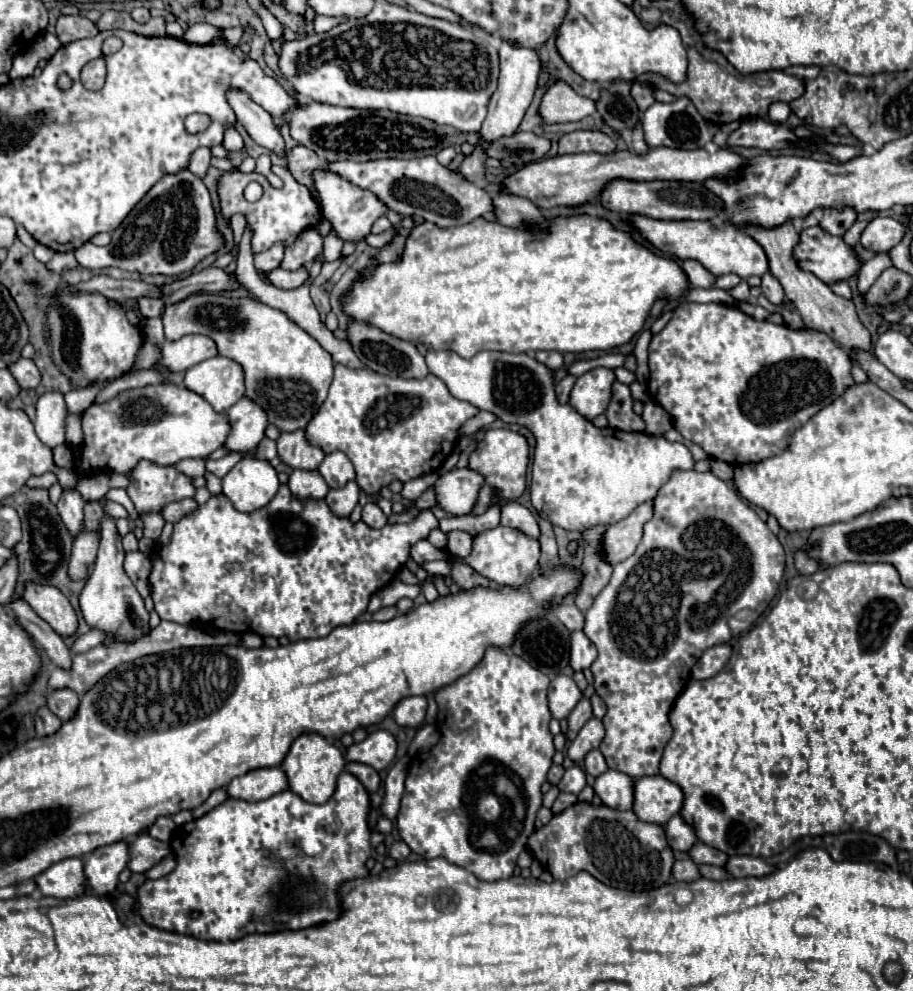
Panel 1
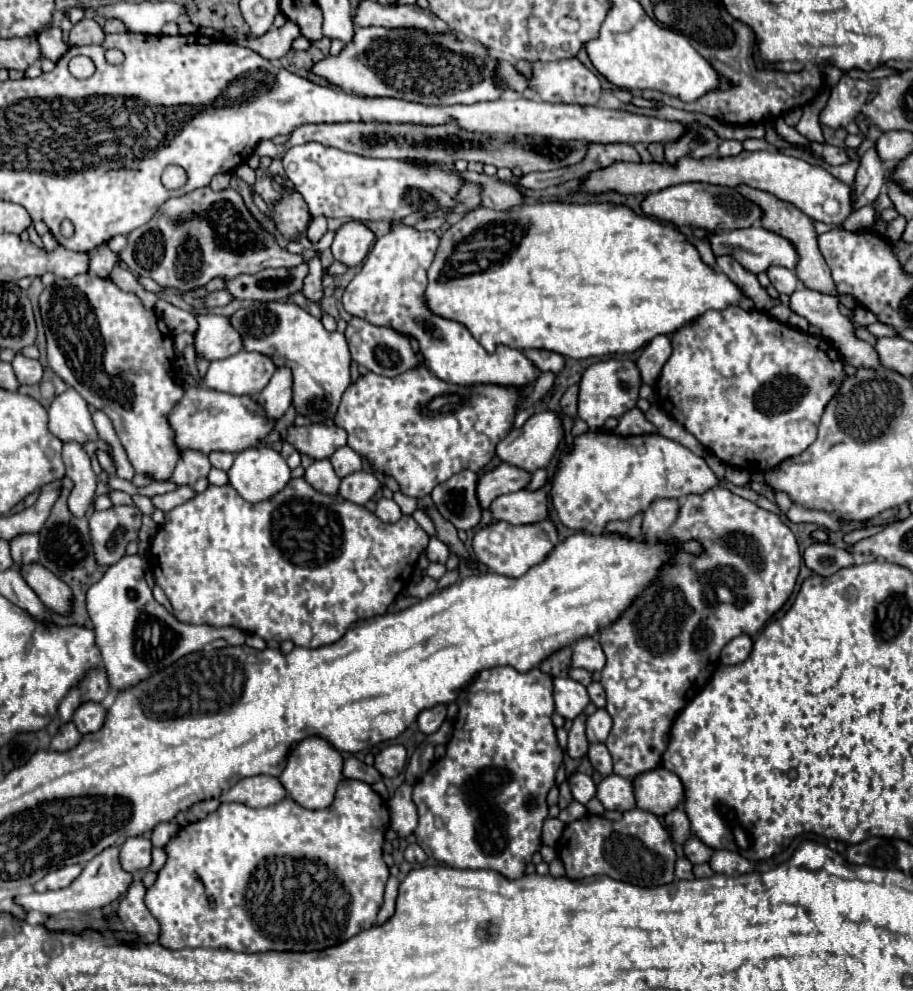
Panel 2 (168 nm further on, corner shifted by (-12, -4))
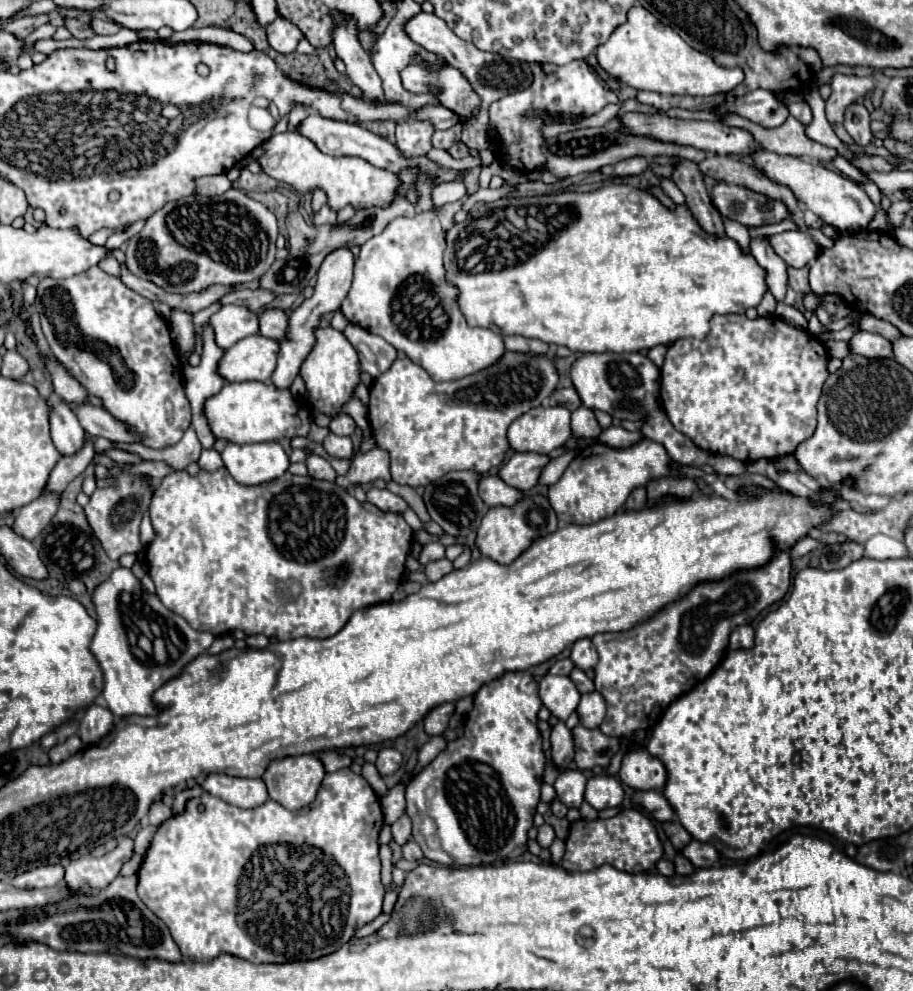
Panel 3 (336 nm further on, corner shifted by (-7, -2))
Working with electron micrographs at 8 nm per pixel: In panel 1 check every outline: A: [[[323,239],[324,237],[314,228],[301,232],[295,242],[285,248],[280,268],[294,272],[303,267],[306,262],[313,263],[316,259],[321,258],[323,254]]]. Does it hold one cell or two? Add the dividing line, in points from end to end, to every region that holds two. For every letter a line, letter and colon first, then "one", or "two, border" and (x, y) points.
A: one

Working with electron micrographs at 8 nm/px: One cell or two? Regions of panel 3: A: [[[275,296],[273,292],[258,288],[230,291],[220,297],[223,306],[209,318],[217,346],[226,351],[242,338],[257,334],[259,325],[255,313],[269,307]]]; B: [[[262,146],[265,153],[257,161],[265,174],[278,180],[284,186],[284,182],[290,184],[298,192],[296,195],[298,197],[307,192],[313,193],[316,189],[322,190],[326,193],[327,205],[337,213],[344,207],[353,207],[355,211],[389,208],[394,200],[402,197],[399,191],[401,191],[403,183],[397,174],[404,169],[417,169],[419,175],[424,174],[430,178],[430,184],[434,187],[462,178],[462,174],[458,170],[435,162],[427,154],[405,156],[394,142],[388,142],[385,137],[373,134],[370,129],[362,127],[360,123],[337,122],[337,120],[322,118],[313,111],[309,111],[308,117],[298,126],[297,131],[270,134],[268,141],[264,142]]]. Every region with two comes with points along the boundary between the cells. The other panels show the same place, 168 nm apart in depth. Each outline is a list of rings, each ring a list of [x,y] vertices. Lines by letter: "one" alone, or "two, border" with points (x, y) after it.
A: two, border (223, 305), (226, 303), (244, 305), (255, 312)
B: two, border (297, 131), (325, 153), (331, 155), (356, 155), (374, 165), (389, 169), (396, 174)

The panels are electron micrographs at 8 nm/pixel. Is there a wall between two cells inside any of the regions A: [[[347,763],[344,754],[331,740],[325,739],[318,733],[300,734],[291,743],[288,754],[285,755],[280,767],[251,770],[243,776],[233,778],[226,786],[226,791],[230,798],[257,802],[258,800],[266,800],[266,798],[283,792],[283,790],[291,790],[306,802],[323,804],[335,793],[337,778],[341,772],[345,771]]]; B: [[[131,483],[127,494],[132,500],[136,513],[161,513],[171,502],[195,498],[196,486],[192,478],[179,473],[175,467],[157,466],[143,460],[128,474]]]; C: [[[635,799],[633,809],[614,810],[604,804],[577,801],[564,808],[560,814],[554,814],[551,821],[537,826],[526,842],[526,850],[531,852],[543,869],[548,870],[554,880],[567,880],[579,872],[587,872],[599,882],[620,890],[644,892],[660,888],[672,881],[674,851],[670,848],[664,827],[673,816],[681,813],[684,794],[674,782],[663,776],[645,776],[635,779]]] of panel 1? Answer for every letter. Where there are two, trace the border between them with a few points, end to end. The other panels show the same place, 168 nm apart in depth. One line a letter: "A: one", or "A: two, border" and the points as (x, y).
A: two, border (280, 766), (280, 769), (287, 778), (288, 789)
B: one
C: two, border (632, 809), (643, 821), (656, 823), (663, 827)

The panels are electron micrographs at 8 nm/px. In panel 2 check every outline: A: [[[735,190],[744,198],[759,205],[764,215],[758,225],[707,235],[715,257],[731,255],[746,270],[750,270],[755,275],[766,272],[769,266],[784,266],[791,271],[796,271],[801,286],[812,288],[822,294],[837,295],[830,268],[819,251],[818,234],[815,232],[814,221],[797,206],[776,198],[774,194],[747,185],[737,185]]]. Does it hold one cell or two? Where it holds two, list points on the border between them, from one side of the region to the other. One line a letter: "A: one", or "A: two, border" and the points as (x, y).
A: two, border (759, 224), (770, 231), (784, 236), (791, 242), (798, 254), (796, 270)

